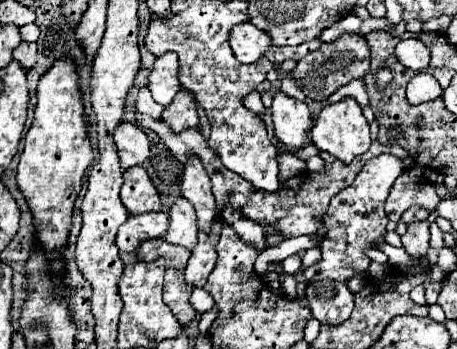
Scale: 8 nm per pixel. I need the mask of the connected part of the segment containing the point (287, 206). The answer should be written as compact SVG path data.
M373 141L371 147L359 155L357 159L353 159L353 163L341 163L341 161L333 161L333 163L327 163L327 171L325 173L303 173L295 179L289 179L287 183L283 183L281 191L277 195L269 195L265 191L257 191L253 193L253 199L243 207L243 215L247 219L253 219L255 223L259 225L273 225L275 229L279 229L285 237L297 237L297 235L313 235L317 233L317 227L319 227L319 219L321 215L327 211L329 207L329 201L331 197L335 197L339 191L343 191L345 187L349 187L355 179L355 175L363 169L363 165L377 157L377 155L383 155L383 153L391 153L399 159L405 159L409 156L409 153L399 147L399 145L381 145L379 141Z

